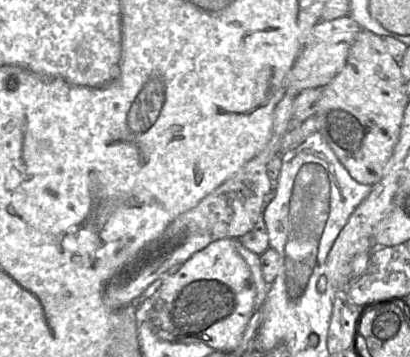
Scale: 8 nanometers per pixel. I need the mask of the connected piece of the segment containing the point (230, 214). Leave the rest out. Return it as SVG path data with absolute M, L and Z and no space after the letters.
M286 90L283 98L277 103L270 140L259 154L195 207L174 219L161 235L147 243L106 281L102 290L102 300L110 311L116 312L140 299L143 292L159 277L167 275L170 268L184 264L210 243L220 239L239 239L254 228L262 212L264 198L273 189L273 182L267 174L267 164L273 157L281 156L282 138L293 118L295 96L290 90Z

